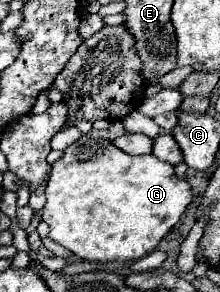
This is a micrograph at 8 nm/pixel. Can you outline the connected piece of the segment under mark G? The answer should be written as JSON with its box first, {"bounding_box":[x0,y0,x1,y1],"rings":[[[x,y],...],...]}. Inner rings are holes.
{"bounding_box":[42,135,192,263],"rings":[[[82,135],[74,145],[70,145],[66,151],[64,151],[64,157],[60,161],[54,163],[54,169],[52,169],[52,175],[50,175],[50,183],[46,187],[46,205],[44,205],[44,213],[42,213],[42,219],[48,223],[50,227],[50,239],[66,249],[70,249],[76,257],[84,259],[84,261],[98,261],[98,263],[108,263],[108,261],[134,261],[134,259],[140,259],[144,255],[148,255],[160,241],[162,237],[180,221],[184,209],[190,205],[192,201],[192,187],[186,179],[180,179],[176,177],[174,173],[174,167],[168,165],[166,161],[160,161],[156,159],[154,155],[142,155],[142,157],[132,157],[132,155],[126,155],[122,153],[120,149],[116,149],[112,145],[112,141],[106,141],[106,139],[90,139],[86,135]]]}

